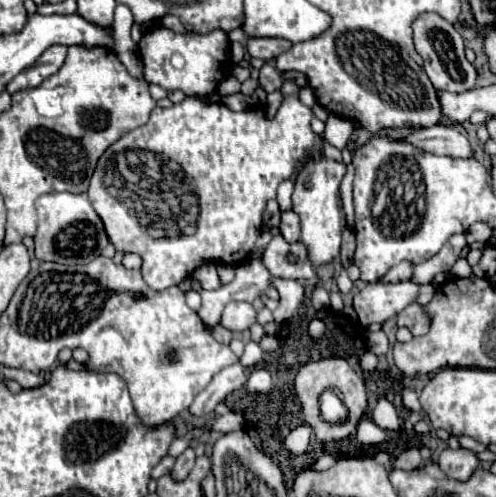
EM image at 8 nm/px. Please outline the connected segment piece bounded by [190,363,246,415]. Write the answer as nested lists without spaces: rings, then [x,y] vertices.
[[[234,363],[226,369],[222,369],[220,373],[216,373],[210,381],[210,385],[194,399],[194,403],[190,405],[190,413],[194,415],[204,415],[214,411],[214,407],[234,389],[240,389],[246,383],[246,373],[244,367],[240,363]]]

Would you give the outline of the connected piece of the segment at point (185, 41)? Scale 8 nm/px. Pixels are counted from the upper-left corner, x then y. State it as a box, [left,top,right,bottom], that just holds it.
[138,27,230,95]

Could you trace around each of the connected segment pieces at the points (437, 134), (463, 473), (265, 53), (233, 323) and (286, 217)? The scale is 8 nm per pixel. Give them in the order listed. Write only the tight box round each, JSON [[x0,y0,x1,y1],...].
[[406,125,474,159],[438,449,480,481],[248,37,292,61],[220,301,256,331],[280,211,300,243]]

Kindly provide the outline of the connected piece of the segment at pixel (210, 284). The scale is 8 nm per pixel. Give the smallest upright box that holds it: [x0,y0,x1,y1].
[192,263,220,289]

